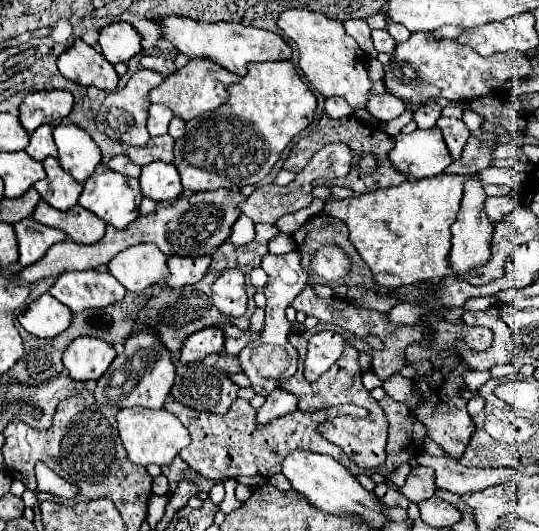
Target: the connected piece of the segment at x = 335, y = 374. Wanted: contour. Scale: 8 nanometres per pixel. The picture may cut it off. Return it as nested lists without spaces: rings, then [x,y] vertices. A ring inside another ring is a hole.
[[[312,329],[312,331],[304,331],[304,333],[290,333],[290,343],[296,347],[298,351],[298,371],[294,373],[294,377],[290,377],[288,381],[280,381],[278,383],[278,389],[282,391],[290,391],[292,395],[298,397],[298,409],[300,411],[320,411],[320,409],[328,409],[328,407],[334,407],[334,405],[342,405],[342,403],[352,403],[352,405],[358,405],[358,407],[364,407],[368,411],[378,411],[380,405],[376,399],[372,399],[370,391],[362,385],[362,373],[360,373],[360,367],[358,367],[358,351],[348,343],[348,339],[344,337],[346,345],[344,345],[344,351],[342,351],[342,357],[314,383],[308,383],[302,375],[302,369],[304,369],[304,351],[306,351],[306,345],[308,345],[308,339],[316,333],[318,329]]]

